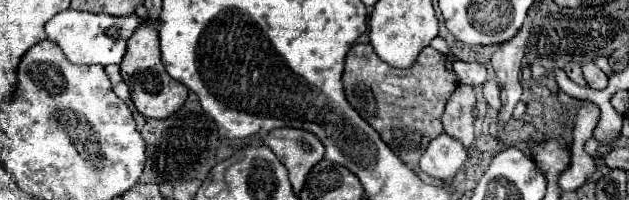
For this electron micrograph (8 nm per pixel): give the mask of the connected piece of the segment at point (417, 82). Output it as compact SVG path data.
M365 43L365 47L351 47L345 59L343 87L347 101L361 113L361 117L381 135L403 163L413 167L419 163L429 141L443 133L441 115L447 99L457 89L457 77L447 69L447 59L433 47L425 47L411 67L393 69L375 55L369 43Z

